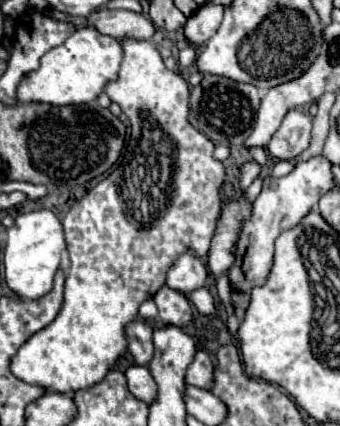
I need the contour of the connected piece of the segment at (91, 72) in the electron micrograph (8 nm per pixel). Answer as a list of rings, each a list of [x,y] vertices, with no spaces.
[[[80,28],[70,34],[64,44],[48,50],[40,60],[40,68],[22,78],[18,86],[18,102],[46,102],[56,106],[92,102],[106,86],[108,80],[118,76],[122,62],[122,46],[116,38],[104,36],[92,28]]]

